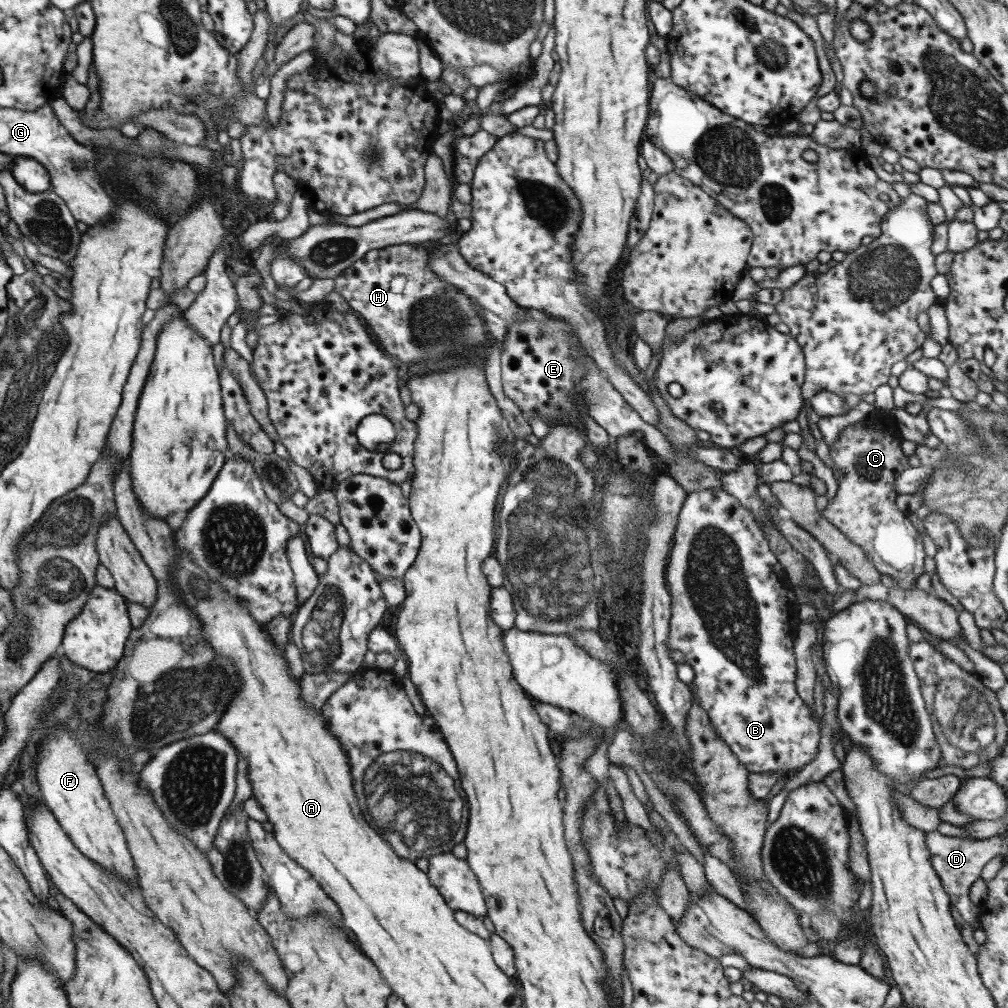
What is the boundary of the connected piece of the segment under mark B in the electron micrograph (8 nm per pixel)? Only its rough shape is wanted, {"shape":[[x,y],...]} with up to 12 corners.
{"shape":[[687,493],[668,651],[751,773],[822,737],[796,588],[752,511]]}

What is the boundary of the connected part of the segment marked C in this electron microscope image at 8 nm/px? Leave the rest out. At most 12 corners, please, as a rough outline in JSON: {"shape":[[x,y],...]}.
{"shape":[[888,412],[846,426],[822,513],[894,586],[916,588],[923,535],[898,509],[910,466]]}

